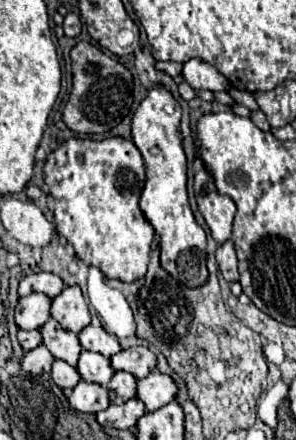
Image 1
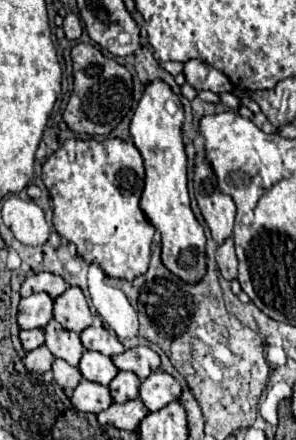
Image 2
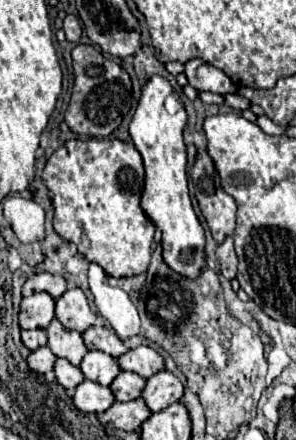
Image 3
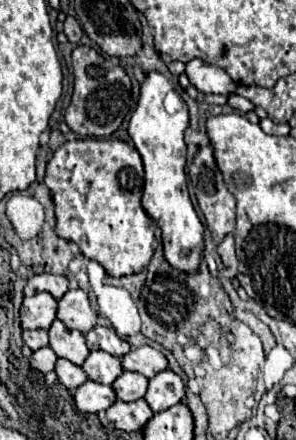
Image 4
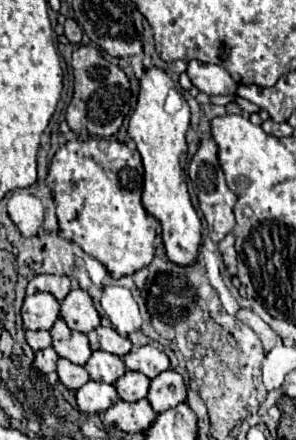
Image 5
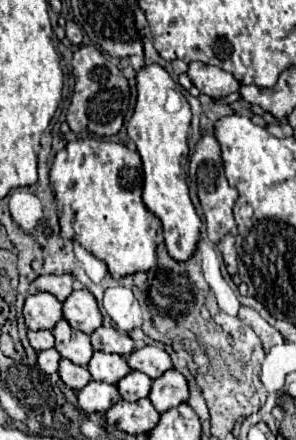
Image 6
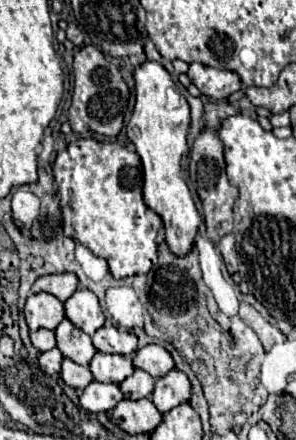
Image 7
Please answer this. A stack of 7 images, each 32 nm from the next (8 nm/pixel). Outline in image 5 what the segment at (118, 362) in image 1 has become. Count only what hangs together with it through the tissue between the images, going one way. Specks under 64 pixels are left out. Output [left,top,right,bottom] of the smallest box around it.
[122,346,170,378]

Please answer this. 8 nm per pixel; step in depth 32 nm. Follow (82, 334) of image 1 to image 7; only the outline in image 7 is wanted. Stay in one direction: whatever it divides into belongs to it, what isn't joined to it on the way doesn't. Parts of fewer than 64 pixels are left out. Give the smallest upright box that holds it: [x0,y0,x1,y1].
[92,322,138,356]

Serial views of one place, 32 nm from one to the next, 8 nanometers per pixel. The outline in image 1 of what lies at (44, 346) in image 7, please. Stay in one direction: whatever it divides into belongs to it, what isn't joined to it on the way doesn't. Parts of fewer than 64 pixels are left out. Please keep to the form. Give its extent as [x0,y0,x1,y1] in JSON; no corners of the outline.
[16,330,42,352]

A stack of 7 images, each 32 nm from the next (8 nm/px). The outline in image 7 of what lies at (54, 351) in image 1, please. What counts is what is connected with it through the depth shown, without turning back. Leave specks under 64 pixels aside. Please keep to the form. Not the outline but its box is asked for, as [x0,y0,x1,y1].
[54,318,96,366]

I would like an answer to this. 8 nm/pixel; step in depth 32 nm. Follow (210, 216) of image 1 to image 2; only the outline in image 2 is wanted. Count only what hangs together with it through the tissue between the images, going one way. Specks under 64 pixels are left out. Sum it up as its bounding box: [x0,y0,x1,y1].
[194,160,236,244]

